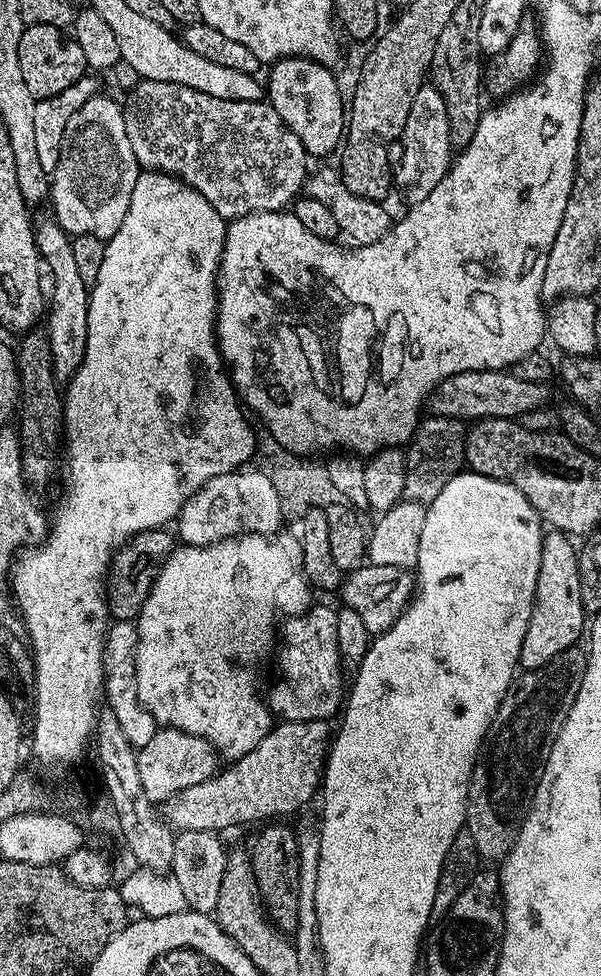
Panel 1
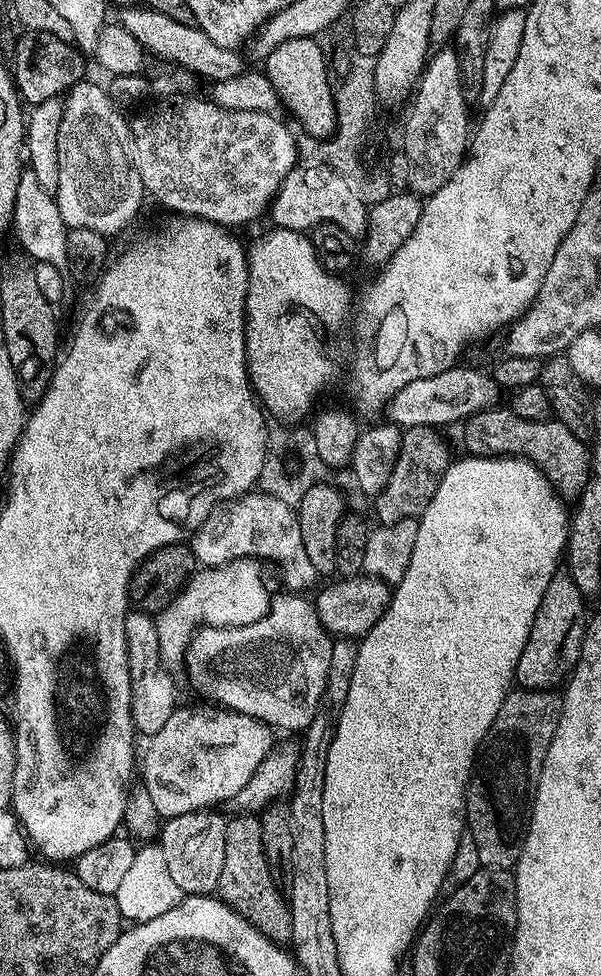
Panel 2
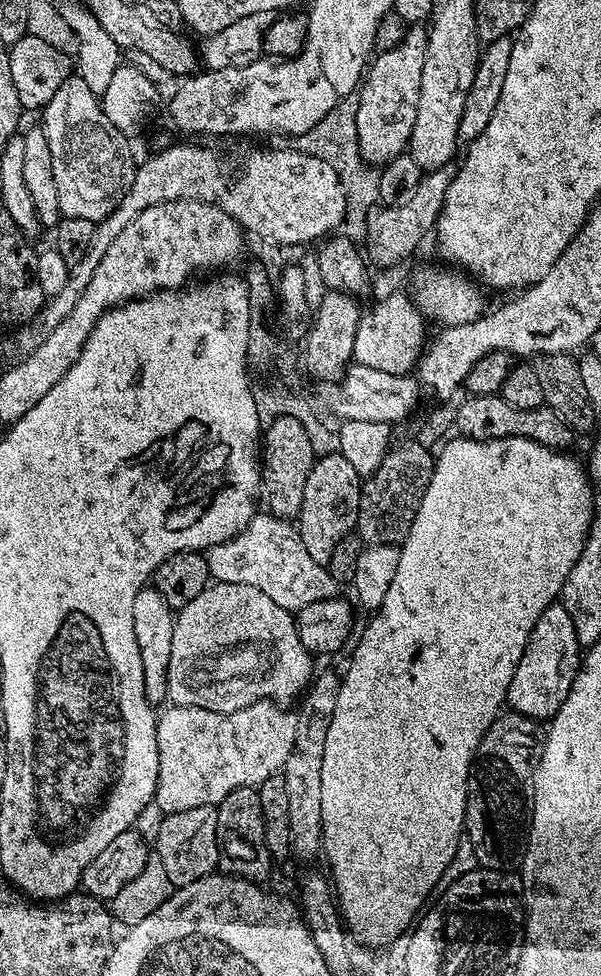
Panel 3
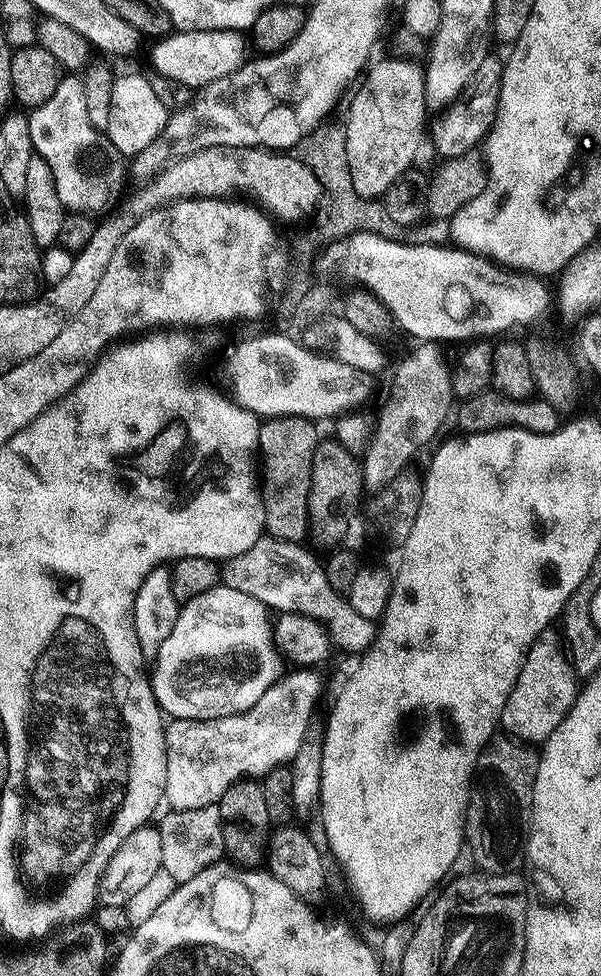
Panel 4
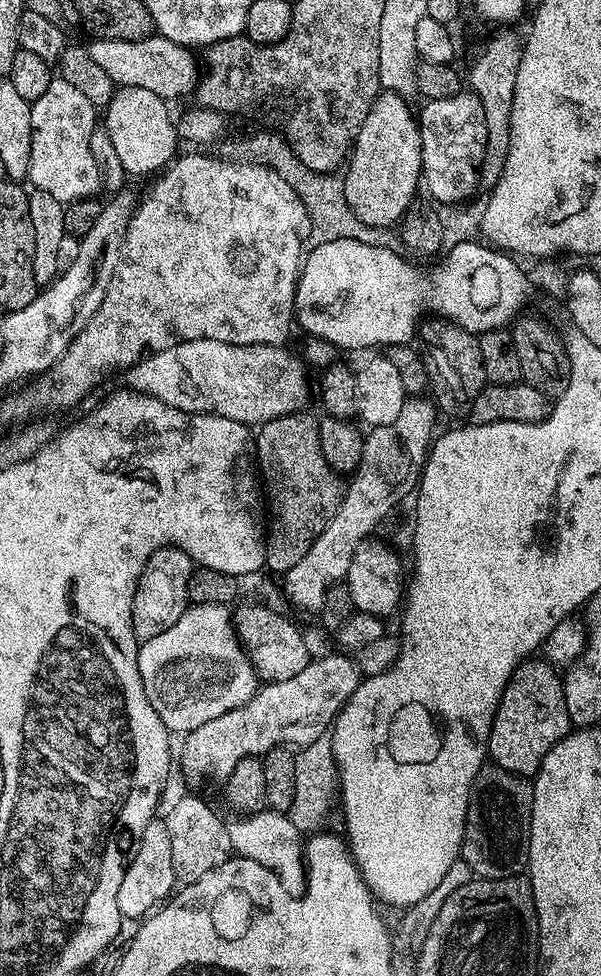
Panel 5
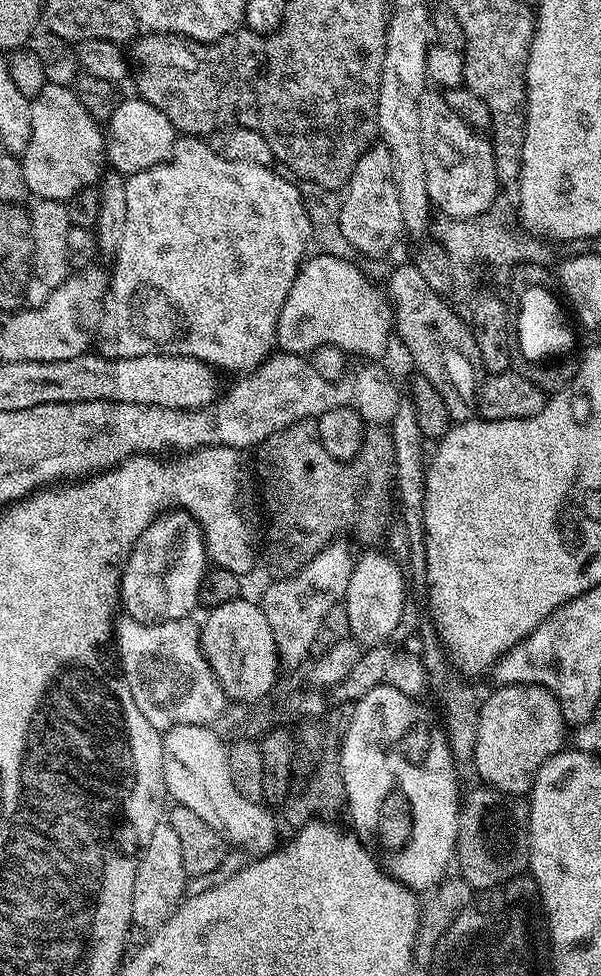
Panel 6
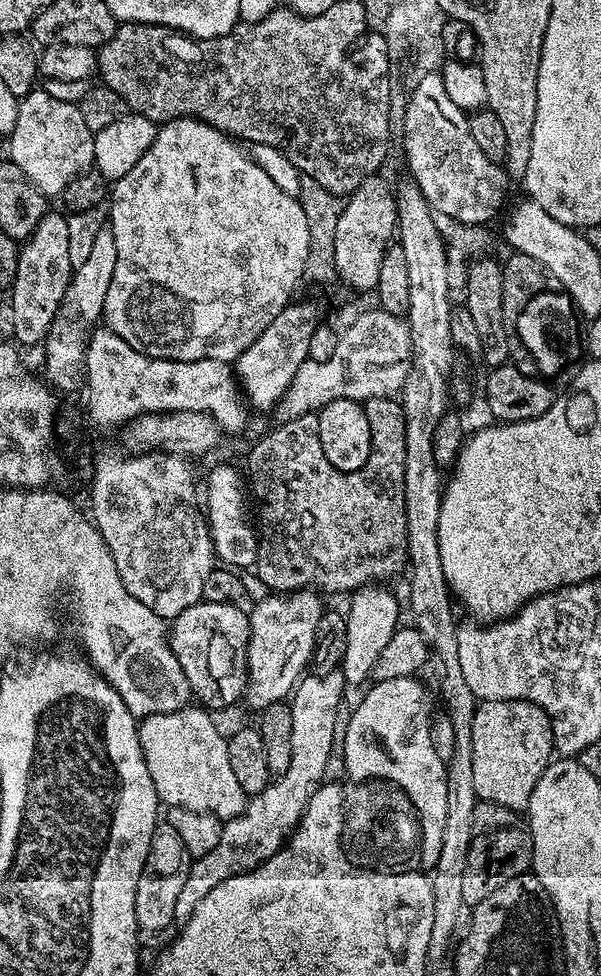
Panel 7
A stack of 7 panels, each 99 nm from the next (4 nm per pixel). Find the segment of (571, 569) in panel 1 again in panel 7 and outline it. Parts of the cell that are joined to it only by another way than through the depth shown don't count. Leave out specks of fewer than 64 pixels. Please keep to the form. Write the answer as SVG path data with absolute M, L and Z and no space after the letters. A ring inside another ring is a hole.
M485 700L477 703L472 723L472 762L477 801L497 804L508 808L513 814L523 813L530 802L530 794L534 794L534 786L538 786L538 778L542 778L542 774L548 769L553 752L550 720L544 711L534 706L534 702Z

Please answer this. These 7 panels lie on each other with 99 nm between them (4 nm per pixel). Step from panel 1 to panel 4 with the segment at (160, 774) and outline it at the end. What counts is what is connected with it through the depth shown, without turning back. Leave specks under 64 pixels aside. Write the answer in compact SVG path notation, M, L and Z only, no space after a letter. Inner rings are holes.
M304 666L292 673L281 675L250 706L250 710L233 716L223 716L213 720L174 720L169 719L164 729L166 738L166 786L164 800L175 810L198 810L202 806L219 805L222 794L230 790L234 782L245 778L263 778L270 770L287 765L298 754L304 740L310 736L308 727L316 712L316 703L324 692L324 680L319 671Z

